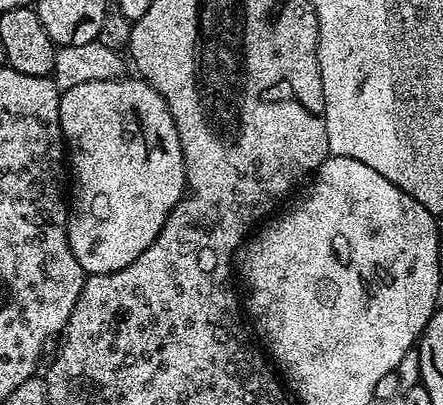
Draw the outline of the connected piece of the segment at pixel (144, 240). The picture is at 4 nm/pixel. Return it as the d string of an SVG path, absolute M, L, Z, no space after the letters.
M141 77L133 78L88 81L60 94L60 129L72 176L66 232L72 257L80 261L87 276L107 275L132 265L156 241L164 221L188 191L182 146L172 113L152 84Z

